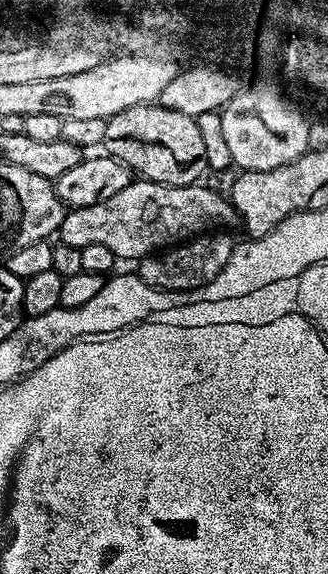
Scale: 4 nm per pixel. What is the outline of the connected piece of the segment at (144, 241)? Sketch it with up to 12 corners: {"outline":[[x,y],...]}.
{"outline":[[138,178],[66,210],[59,239],[140,261],[229,229],[232,202],[204,185]]}

